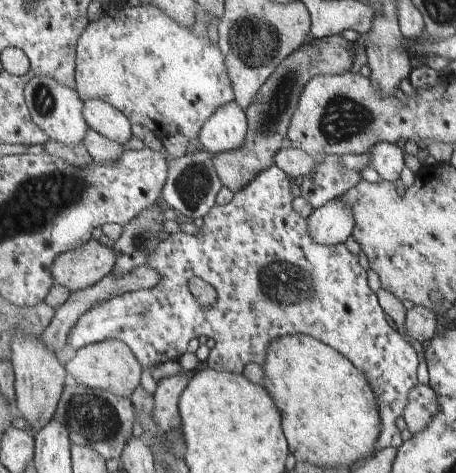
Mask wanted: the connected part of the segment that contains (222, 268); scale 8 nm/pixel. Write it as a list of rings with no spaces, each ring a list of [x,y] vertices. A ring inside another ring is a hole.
[[[275,163],[272,164],[266,171],[263,171],[255,177],[246,188],[235,193],[234,199],[227,204],[215,204],[210,210],[210,213],[203,218],[203,226],[198,233],[192,235],[183,232],[176,232],[175,234],[169,234],[164,240],[160,241],[158,247],[156,247],[154,253],[147,259],[147,265],[154,268],[159,272],[161,282],[153,288],[145,290],[134,290],[133,292],[125,293],[121,296],[103,301],[101,304],[97,304],[90,311],[87,311],[79,320],[76,325],[73,325],[72,331],[69,333],[68,343],[76,350],[81,347],[101,342],[109,339],[119,339],[127,343],[132,351],[135,352],[136,357],[143,364],[143,367],[150,367],[150,365],[160,365],[166,363],[166,361],[177,361],[188,351],[188,345],[194,337],[200,337],[205,335],[206,338],[211,338],[215,342],[215,345],[210,349],[210,355],[206,359],[207,368],[214,369],[219,372],[234,372],[235,374],[242,374],[244,367],[248,363],[257,363],[261,367],[265,364],[267,358],[267,351],[270,350],[271,343],[276,338],[283,337],[286,334],[308,334],[314,336],[316,339],[331,345],[336,348],[336,351],[345,355],[352,363],[367,377],[367,380],[374,388],[375,394],[379,401],[380,417],[382,419],[382,433],[379,435],[378,449],[395,447],[399,449],[403,445],[402,437],[400,437],[401,430],[398,429],[398,417],[404,417],[405,411],[408,407],[409,395],[411,391],[419,384],[418,383],[418,365],[420,365],[420,359],[418,359],[418,353],[416,349],[398,333],[390,323],[388,323],[388,314],[382,305],[380,305],[379,297],[377,293],[370,289],[368,285],[368,279],[366,279],[366,271],[362,269],[360,261],[358,261],[358,254],[348,251],[348,247],[344,243],[336,245],[324,245],[318,243],[309,234],[309,219],[302,217],[300,213],[296,213],[294,209],[294,189],[292,189],[292,179],[287,174],[287,171],[280,169]],[[192,277],[201,277],[204,281],[208,281],[210,285],[213,285],[218,292],[218,299],[214,306],[204,307],[196,301],[194,295],[189,288],[190,279]]]

